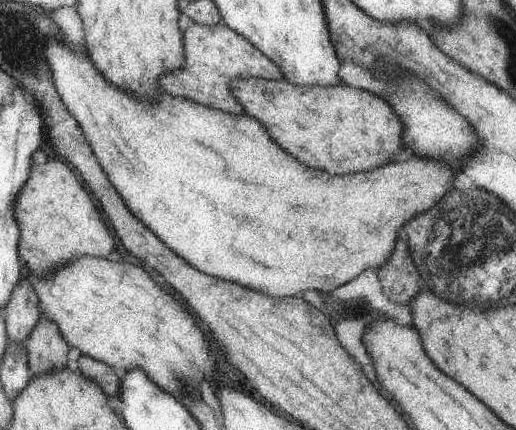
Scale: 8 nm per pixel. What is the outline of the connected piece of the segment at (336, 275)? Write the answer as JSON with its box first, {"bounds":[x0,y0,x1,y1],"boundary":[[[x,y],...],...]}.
{"bounds":[44,39,455,297],"boundary":[[[48,39],[44,53],[50,64],[52,77],[62,101],[78,125],[83,128],[83,134],[87,134],[87,142],[91,142],[91,150],[95,150],[95,158],[99,158],[99,162],[103,162],[103,170],[107,170],[109,182],[115,186],[115,190],[119,192],[119,196],[123,198],[123,202],[131,210],[131,214],[135,214],[135,218],[138,218],[153,234],[156,234],[163,244],[166,244],[175,254],[178,254],[197,270],[218,279],[223,278],[224,281],[229,280],[229,282],[241,284],[245,288],[253,288],[267,296],[297,297],[297,294],[301,294],[305,290],[331,292],[337,286],[357,278],[367,269],[377,272],[393,254],[400,231],[404,230],[407,222],[428,211],[431,206],[435,206],[435,202],[439,202],[439,198],[443,198],[445,192],[449,192],[455,182],[453,180],[455,172],[451,170],[451,166],[447,166],[445,162],[419,158],[419,156],[413,156],[407,162],[391,162],[383,168],[373,170],[373,172],[331,176],[327,172],[303,166],[299,160],[295,160],[291,154],[287,154],[279,144],[275,144],[273,138],[269,138],[269,132],[258,120],[247,114],[229,114],[187,99],[172,97],[163,90],[160,90],[153,101],[140,101],[110,83],[92,60],[77,52],[73,44],[68,42],[63,44],[61,39]]]}

